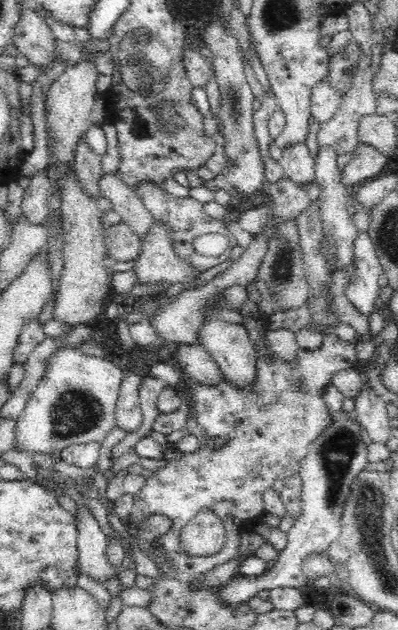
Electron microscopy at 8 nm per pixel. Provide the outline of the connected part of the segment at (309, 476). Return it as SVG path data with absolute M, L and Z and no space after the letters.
M333 411L332 423L328 429L318 435L314 443L310 443L307 455L302 461L299 473L302 479L302 513L293 523L287 534L286 548L278 553L270 567L257 576L236 576L222 586L220 602L228 606L237 606L246 602L259 591L270 591L279 587L303 586L308 577L302 571L302 561L310 554L324 554L327 548L339 540L341 535L342 510L351 490L354 479L366 468L368 462L367 446L362 441L361 432L364 429L350 419L346 411Z

